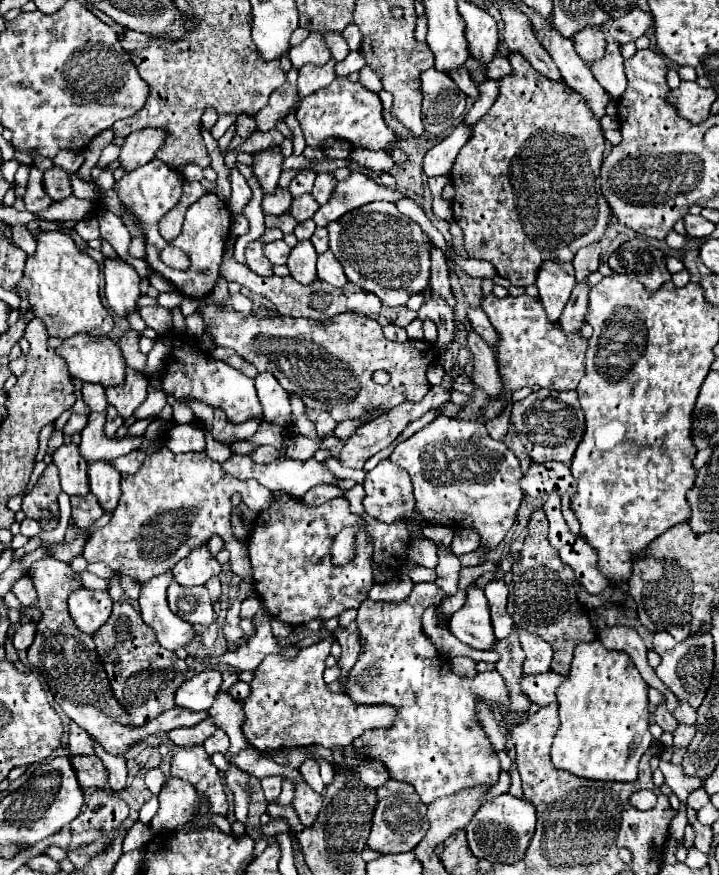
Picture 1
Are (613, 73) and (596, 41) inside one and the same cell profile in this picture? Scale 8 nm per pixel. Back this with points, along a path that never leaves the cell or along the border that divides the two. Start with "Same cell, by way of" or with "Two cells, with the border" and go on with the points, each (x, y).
Two cells, with the border (589, 64), (597, 62), (598, 60), (601, 60), (604, 57), (606, 46), (609, 44), (609, 40)

